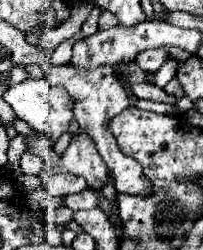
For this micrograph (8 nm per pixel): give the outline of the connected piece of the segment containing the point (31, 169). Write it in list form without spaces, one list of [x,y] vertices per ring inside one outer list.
[[[24,151],[22,159],[20,159],[20,169],[24,175],[38,175],[42,169],[42,159],[40,155],[34,155],[34,151]]]

